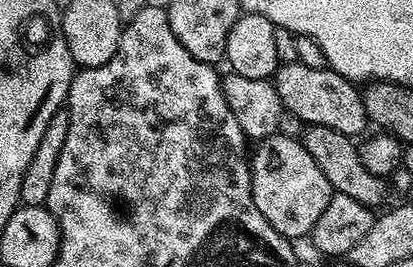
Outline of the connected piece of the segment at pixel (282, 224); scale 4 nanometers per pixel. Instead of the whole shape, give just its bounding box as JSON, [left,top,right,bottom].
[250,134,332,242]

